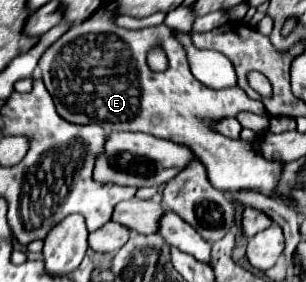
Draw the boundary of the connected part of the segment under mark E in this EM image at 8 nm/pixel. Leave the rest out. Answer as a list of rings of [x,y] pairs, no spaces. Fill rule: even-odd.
[[[165,24],[141,28],[141,30],[127,30],[127,28],[115,26],[111,34],[89,34],[89,36],[77,36],[73,40],[71,40],[71,32],[67,32],[43,52],[39,66],[43,70],[45,88],[51,92],[51,98],[55,102],[59,116],[63,116],[67,122],[97,124],[105,132],[119,132],[119,130],[147,132],[151,136],[159,136],[159,138],[183,144],[183,146],[191,148],[191,152],[203,162],[203,166],[207,168],[209,182],[215,188],[227,190],[227,192],[241,190],[241,188],[261,188],[261,190],[265,190],[265,194],[271,196],[271,192],[279,180],[281,162],[269,162],[269,160],[261,158],[259,154],[255,154],[251,142],[231,140],[221,134],[215,134],[209,128],[211,122],[215,122],[219,118],[235,116],[235,112],[265,114],[265,106],[259,100],[251,100],[238,86],[223,88],[223,90],[213,90],[213,88],[203,86],[191,74],[183,46],[171,36],[171,30]],[[157,42],[161,42],[161,46],[165,48],[167,58],[169,58],[169,68],[165,72],[153,72],[145,62],[147,50],[151,46],[155,46]]]

